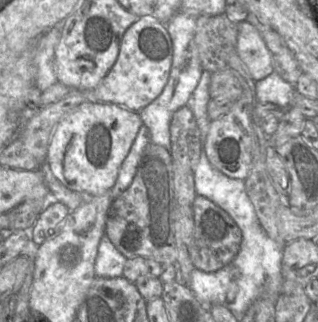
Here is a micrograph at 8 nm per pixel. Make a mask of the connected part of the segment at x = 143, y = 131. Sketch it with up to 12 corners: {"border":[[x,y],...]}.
{"border":[[142,125],[110,190],[113,200],[132,183],[150,142]]}

